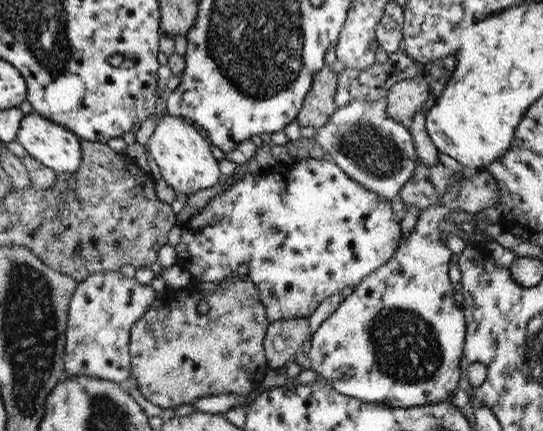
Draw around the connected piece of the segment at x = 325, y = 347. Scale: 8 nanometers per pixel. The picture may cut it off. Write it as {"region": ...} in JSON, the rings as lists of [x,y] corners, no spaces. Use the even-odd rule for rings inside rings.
{"region":[[[443,203],[430,205],[421,211],[417,225],[412,233],[401,239],[394,256],[376,273],[366,276],[354,287],[351,295],[345,297],[340,307],[312,333],[308,354],[311,368],[338,393],[370,404],[400,408],[454,399],[468,323],[465,321],[465,311],[460,311],[452,299],[454,291],[448,279],[452,253],[438,237],[438,223],[448,214],[450,209]]]}

